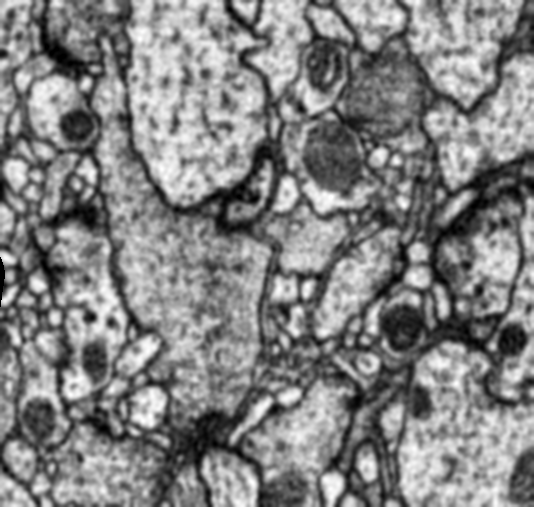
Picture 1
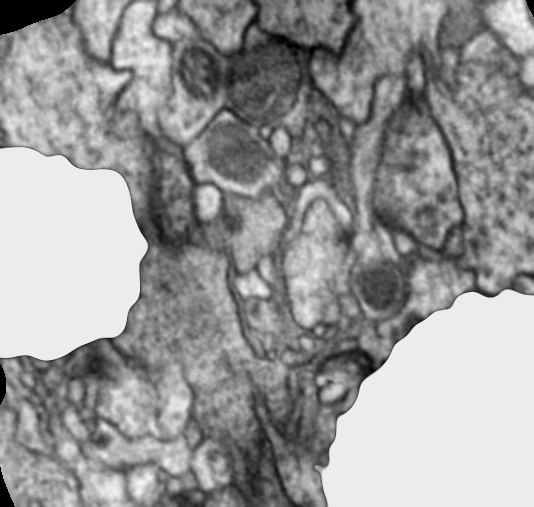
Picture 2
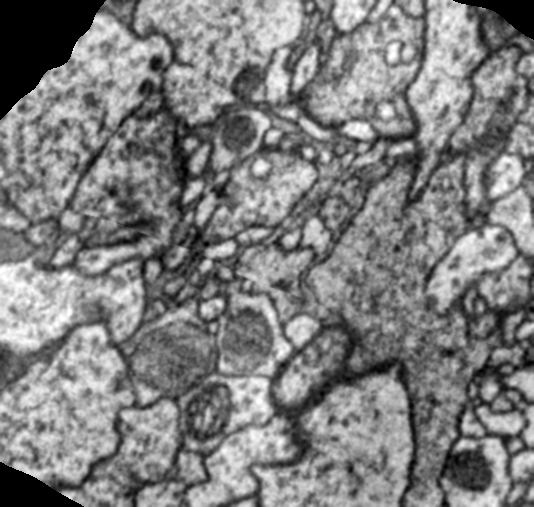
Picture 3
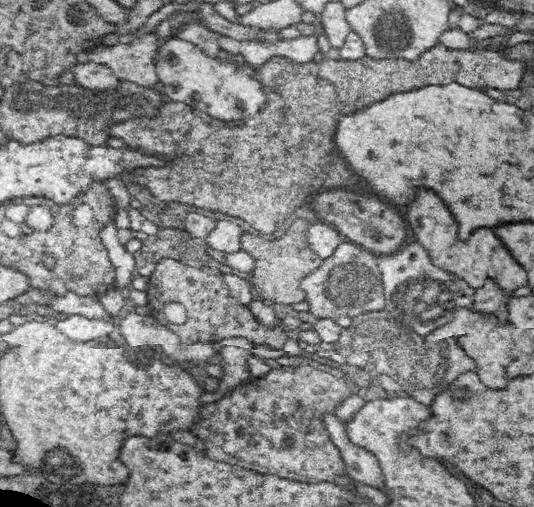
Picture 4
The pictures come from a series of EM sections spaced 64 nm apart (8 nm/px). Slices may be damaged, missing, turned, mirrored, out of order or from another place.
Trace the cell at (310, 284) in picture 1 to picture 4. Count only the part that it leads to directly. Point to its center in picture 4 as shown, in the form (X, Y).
(242, 263)

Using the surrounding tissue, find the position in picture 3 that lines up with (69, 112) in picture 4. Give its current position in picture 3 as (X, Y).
(485, 133)

